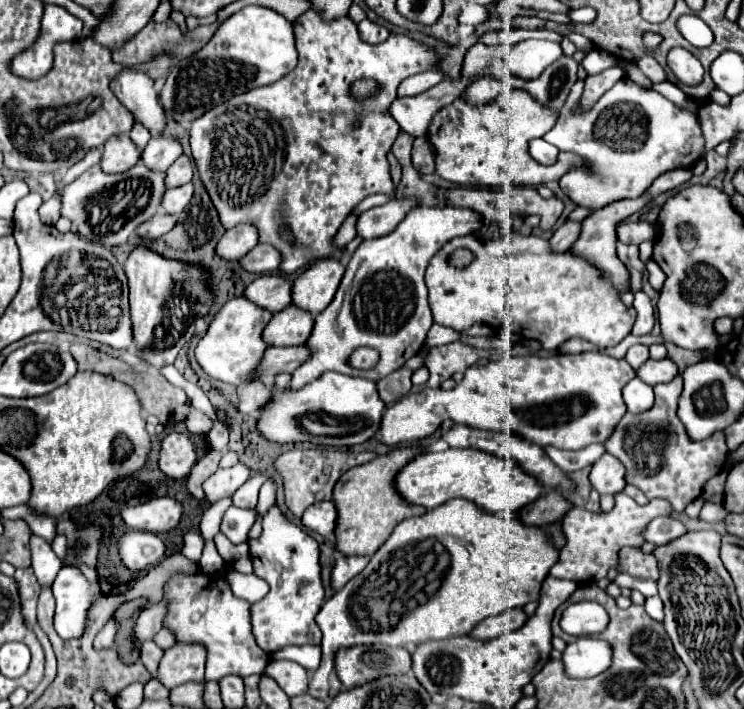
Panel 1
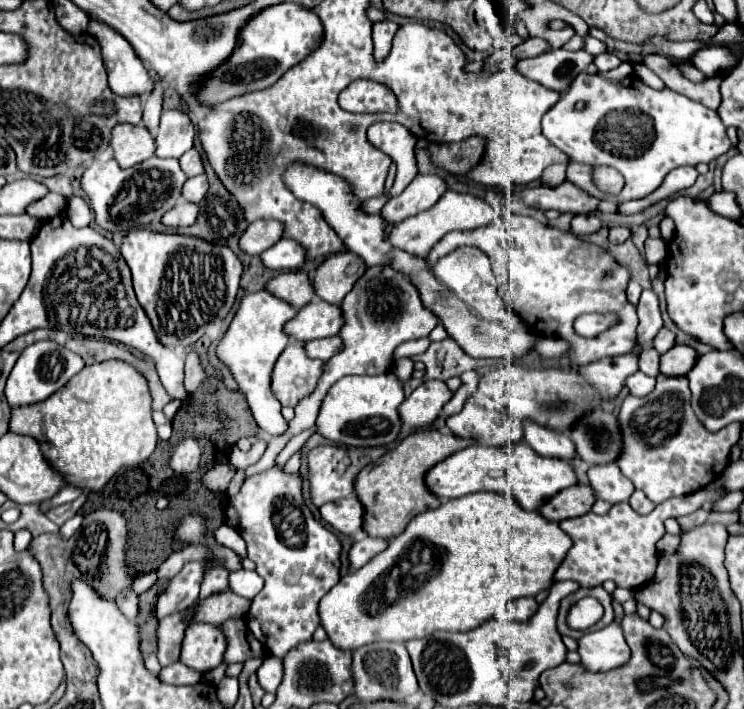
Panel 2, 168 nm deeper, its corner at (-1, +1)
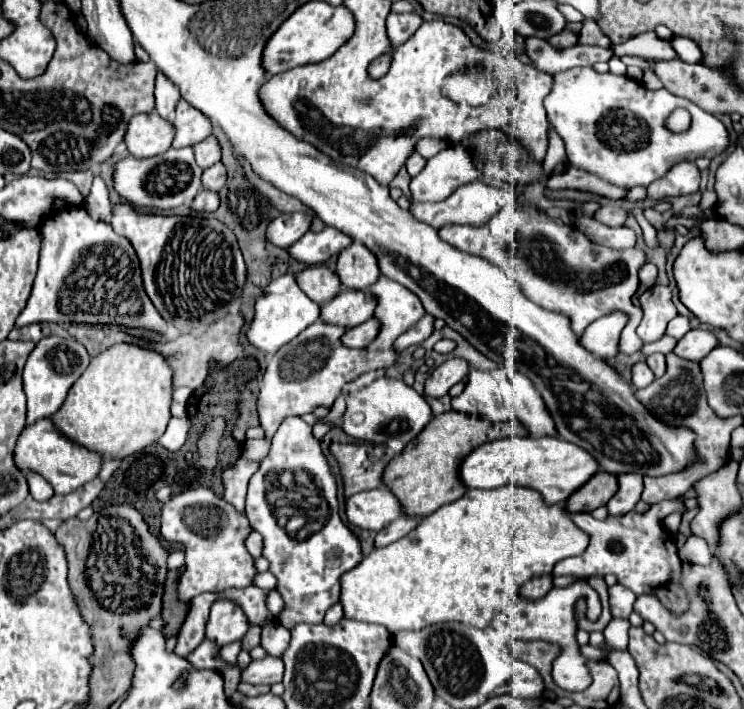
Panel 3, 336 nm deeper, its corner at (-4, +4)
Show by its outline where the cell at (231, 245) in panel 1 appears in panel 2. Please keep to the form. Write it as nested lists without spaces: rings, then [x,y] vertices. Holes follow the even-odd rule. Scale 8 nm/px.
[[[256,220],[240,238],[240,248],[246,254],[258,256],[282,238],[282,224],[278,220]]]

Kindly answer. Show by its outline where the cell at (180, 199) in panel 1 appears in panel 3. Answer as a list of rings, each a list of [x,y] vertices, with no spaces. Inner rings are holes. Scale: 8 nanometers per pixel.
[[[217,163],[217,165],[209,167],[209,169],[205,169],[203,175],[201,175],[201,183],[209,191],[219,191],[225,185],[225,179],[227,179],[227,175],[225,175],[223,163]]]

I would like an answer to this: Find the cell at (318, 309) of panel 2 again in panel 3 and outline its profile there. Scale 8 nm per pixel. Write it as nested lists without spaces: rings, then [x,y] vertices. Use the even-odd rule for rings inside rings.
[[[345,289],[333,297],[327,305],[321,305],[319,319],[329,325],[341,325],[345,329],[357,327],[373,317],[375,301],[369,291]]]

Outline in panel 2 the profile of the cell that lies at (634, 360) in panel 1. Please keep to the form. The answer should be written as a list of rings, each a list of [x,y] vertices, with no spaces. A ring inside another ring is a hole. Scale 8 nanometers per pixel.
[[[644,348],[640,354],[640,370],[648,376],[660,374],[660,354],[654,348]]]

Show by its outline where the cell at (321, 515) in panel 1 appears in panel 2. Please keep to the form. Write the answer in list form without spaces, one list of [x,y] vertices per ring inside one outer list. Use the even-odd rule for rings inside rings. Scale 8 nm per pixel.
[[[356,496],[328,502],[320,508],[322,518],[342,534],[356,534],[364,528],[364,506]]]

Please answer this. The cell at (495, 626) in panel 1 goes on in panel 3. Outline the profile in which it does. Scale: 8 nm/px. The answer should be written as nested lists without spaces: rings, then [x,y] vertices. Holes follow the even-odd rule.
[[[551,575],[535,577],[533,581],[527,581],[527,583],[521,587],[521,597],[527,599],[527,601],[537,601],[537,599],[543,599],[543,597],[551,591],[551,587],[553,587]]]

